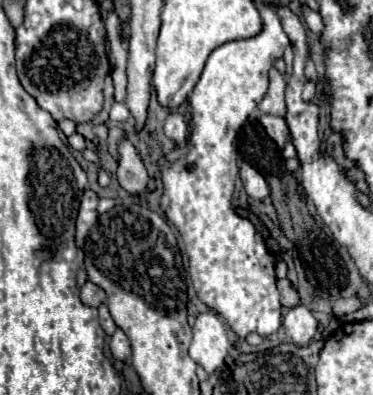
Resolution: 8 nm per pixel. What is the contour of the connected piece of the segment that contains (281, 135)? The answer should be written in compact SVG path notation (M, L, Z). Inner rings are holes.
M260 114L258 122L264 126L266 134L280 146L284 148L284 144L288 142L288 126L286 120L282 116L274 116L274 114Z

